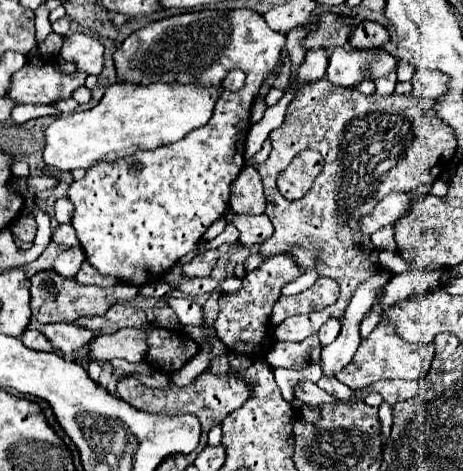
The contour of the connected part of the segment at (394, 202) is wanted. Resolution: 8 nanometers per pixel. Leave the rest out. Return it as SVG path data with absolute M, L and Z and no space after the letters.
M430 185L428 187L420 187L420 189L416 189L416 191L412 191L412 193L392 193L392 195L388 195L386 199L382 199L376 207L374 207L374 211L372 213L368 213L368 215L364 215L362 219L360 219L360 231L362 231L362 235L366 235L366 237L370 237L372 233L376 233L378 229L382 229L382 227L386 227L386 225L392 225L396 219L400 219L404 213L406 213L406 209L410 207L410 201L414 199L414 197L420 197L420 195L428 195L430 193Z

